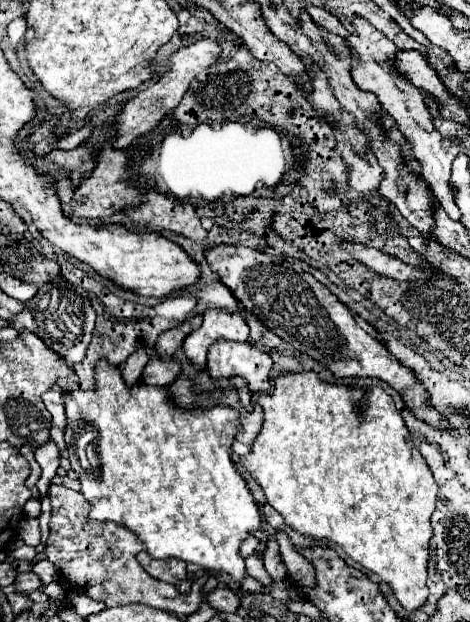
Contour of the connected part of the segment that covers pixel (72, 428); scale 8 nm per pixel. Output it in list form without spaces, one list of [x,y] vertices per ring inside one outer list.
[[[101,359],[95,365],[95,389],[67,391],[65,393],[65,413],[67,413],[67,427],[65,427],[67,453],[69,453],[71,467],[79,473],[79,479],[83,483],[81,493],[93,505],[91,517],[95,517],[99,521],[113,521],[113,523],[129,527],[145,543],[145,551],[155,559],[177,557],[181,561],[195,563],[195,565],[199,565],[199,567],[203,567],[205,571],[211,571],[211,573],[217,573],[217,571],[229,573],[231,577],[235,577],[235,581],[241,581],[245,577],[245,561],[239,555],[239,545],[245,537],[249,537],[251,529],[261,527],[261,515],[259,515],[255,499],[253,499],[253,495],[247,487],[247,481],[243,479],[243,475],[237,471],[237,467],[231,461],[231,445],[233,445],[235,433],[239,429],[239,413],[233,407],[225,407],[225,405],[215,405],[215,407],[209,407],[209,409],[177,407],[171,401],[171,393],[169,393],[167,387],[155,387],[155,385],[151,387],[151,385],[145,385],[143,381],[135,383],[133,387],[127,387],[127,383],[121,377],[121,369],[111,365],[107,359]]]

